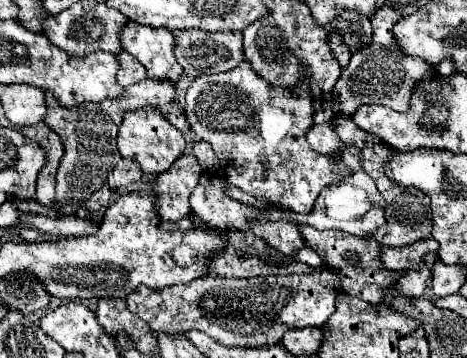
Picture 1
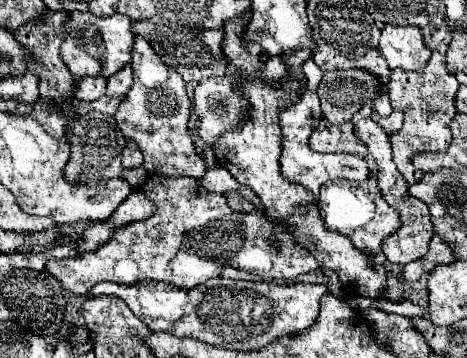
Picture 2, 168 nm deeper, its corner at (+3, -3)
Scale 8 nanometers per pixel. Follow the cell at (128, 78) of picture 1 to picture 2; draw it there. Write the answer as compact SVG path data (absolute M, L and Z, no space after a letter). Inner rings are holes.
M126 64L120 72L116 72L114 76L108 78L108 96L124 96L128 92L128 88L132 86L132 68L130 64Z

